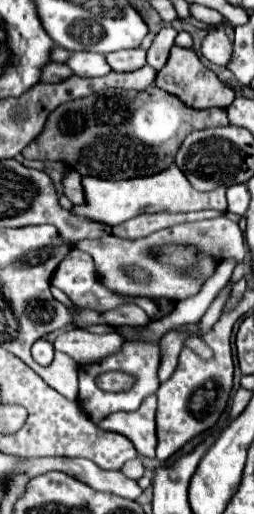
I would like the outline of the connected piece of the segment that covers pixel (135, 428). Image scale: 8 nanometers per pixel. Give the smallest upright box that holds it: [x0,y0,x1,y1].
[100,393,158,457]

